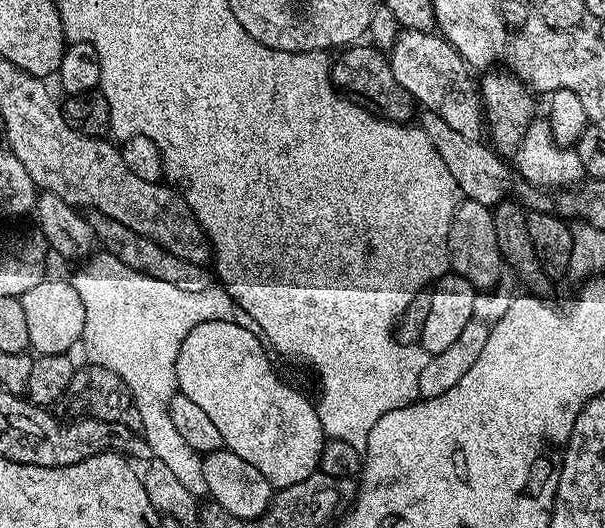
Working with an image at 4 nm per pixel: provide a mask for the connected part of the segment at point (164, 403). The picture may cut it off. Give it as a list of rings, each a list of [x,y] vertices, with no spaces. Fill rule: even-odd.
[[[101,251],[93,255],[90,262],[83,265],[84,268],[76,277],[71,277],[71,284],[78,290],[85,306],[85,330],[82,339],[82,349],[88,355],[88,364],[100,364],[107,370],[112,370],[124,380],[129,388],[131,403],[134,412],[140,415],[140,424],[144,440],[166,462],[166,466],[182,481],[182,486],[190,490],[198,498],[208,496],[206,486],[206,474],[204,473],[204,460],[201,453],[194,450],[194,446],[182,439],[178,434],[178,426],[174,426],[171,403],[178,392],[176,382],[176,363],[182,350],[182,342],[186,342],[186,336],[204,322],[234,322],[234,326],[242,326],[250,330],[250,334],[261,335],[258,322],[238,306],[238,302],[222,286],[213,286],[206,290],[178,290],[178,286],[170,286],[170,282],[158,282],[158,278],[150,278],[114,258],[109,252]]]

